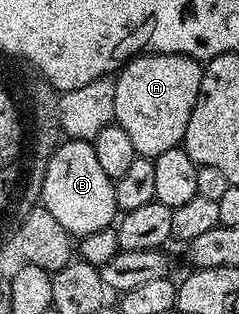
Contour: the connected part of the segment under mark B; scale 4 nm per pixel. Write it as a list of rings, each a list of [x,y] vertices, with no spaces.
[[[67,138],[56,147],[43,175],[41,204],[75,238],[93,234],[93,230],[105,230],[116,223],[115,181],[101,170],[92,141]]]

